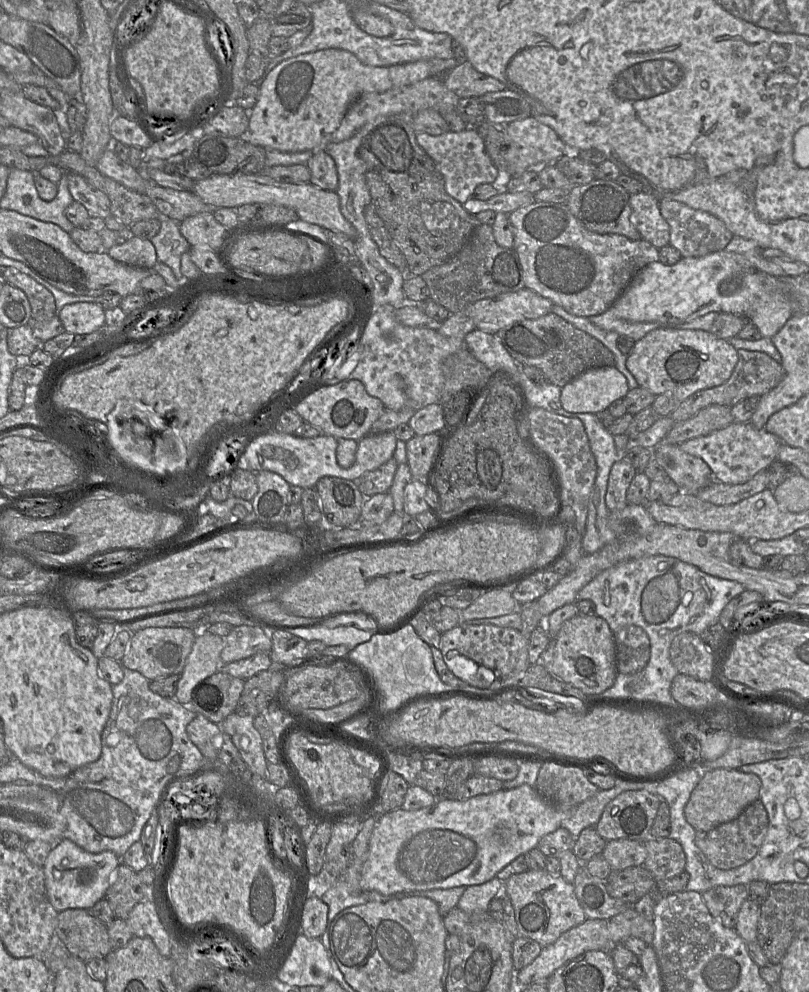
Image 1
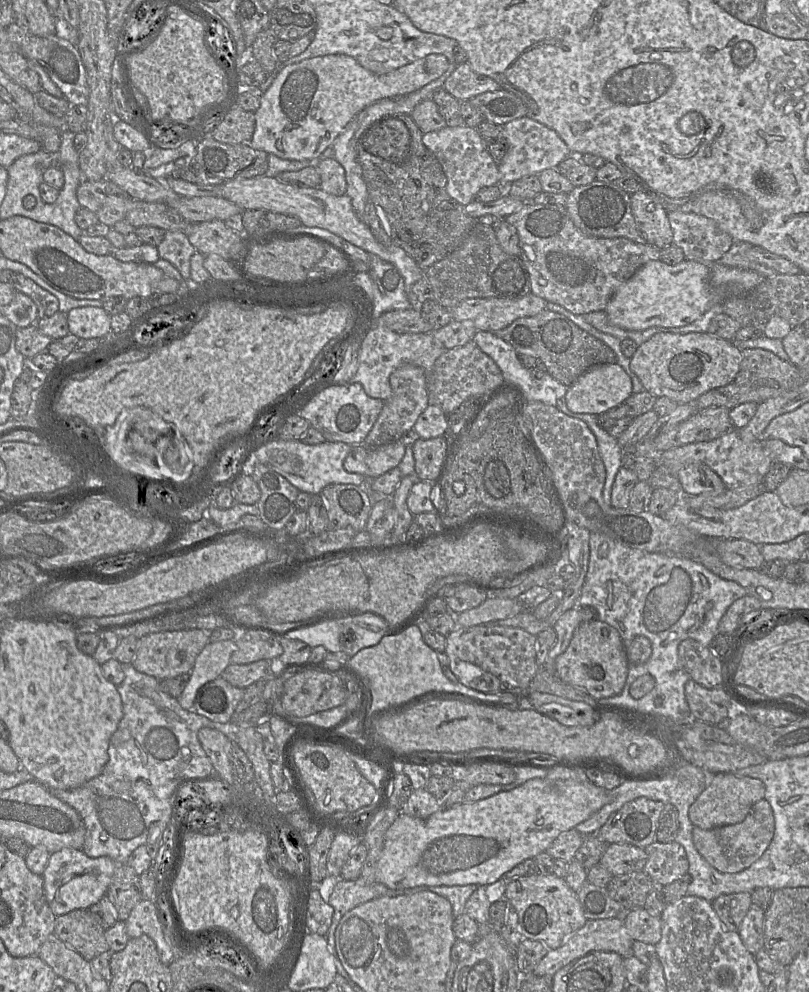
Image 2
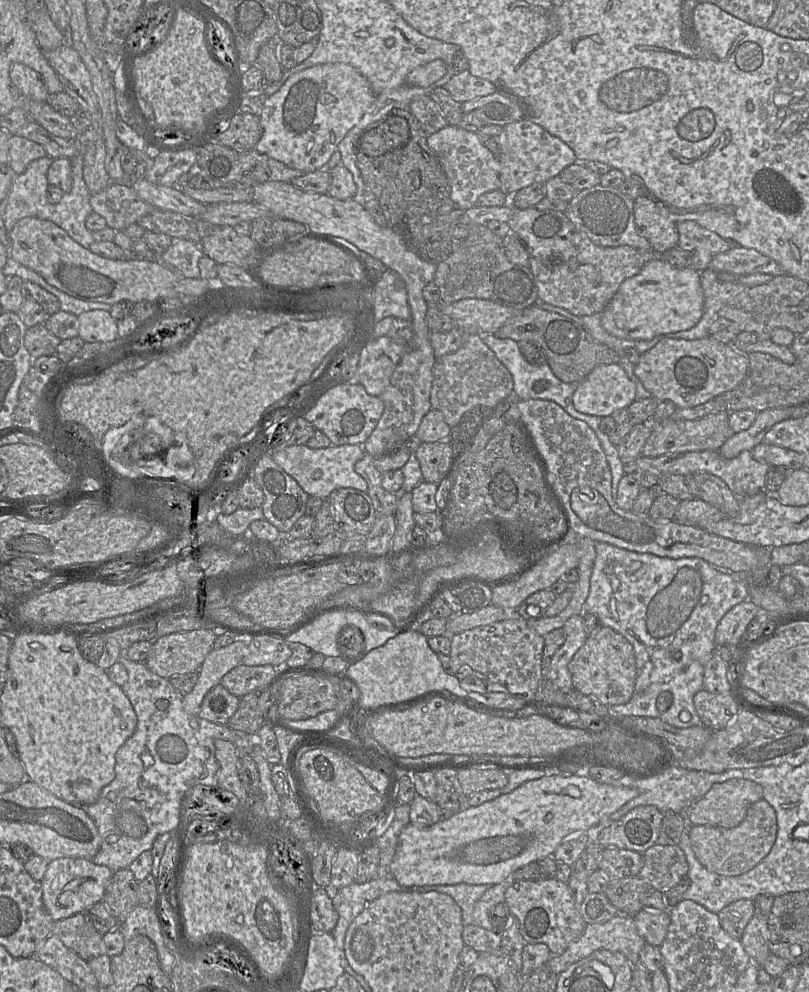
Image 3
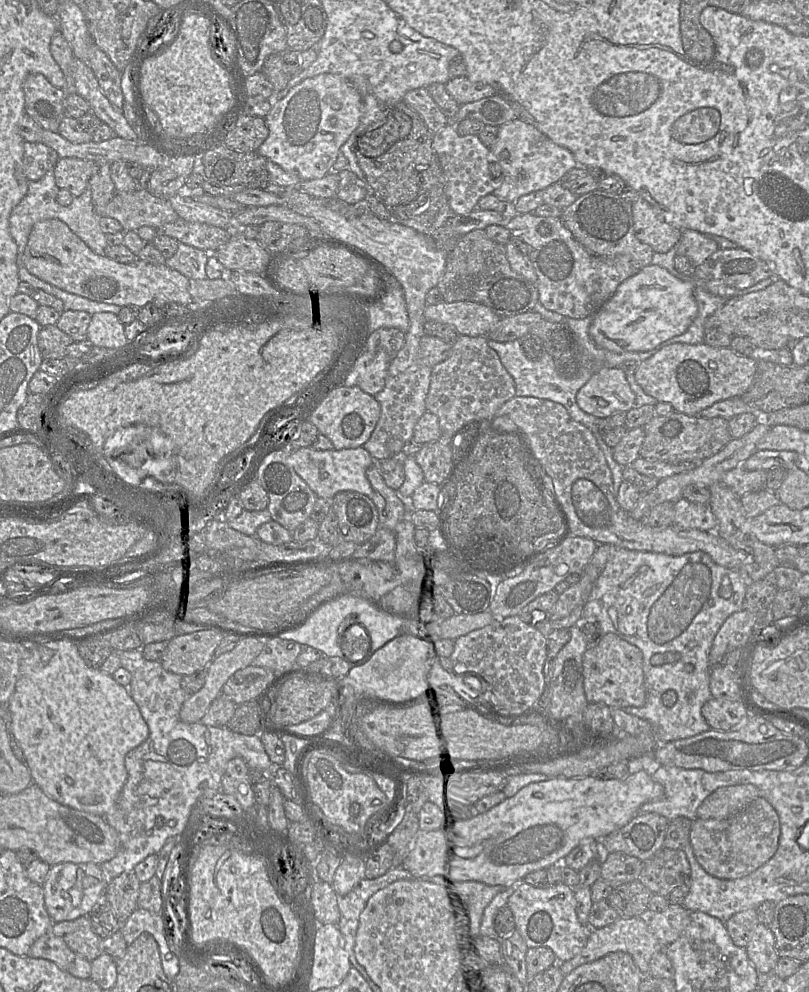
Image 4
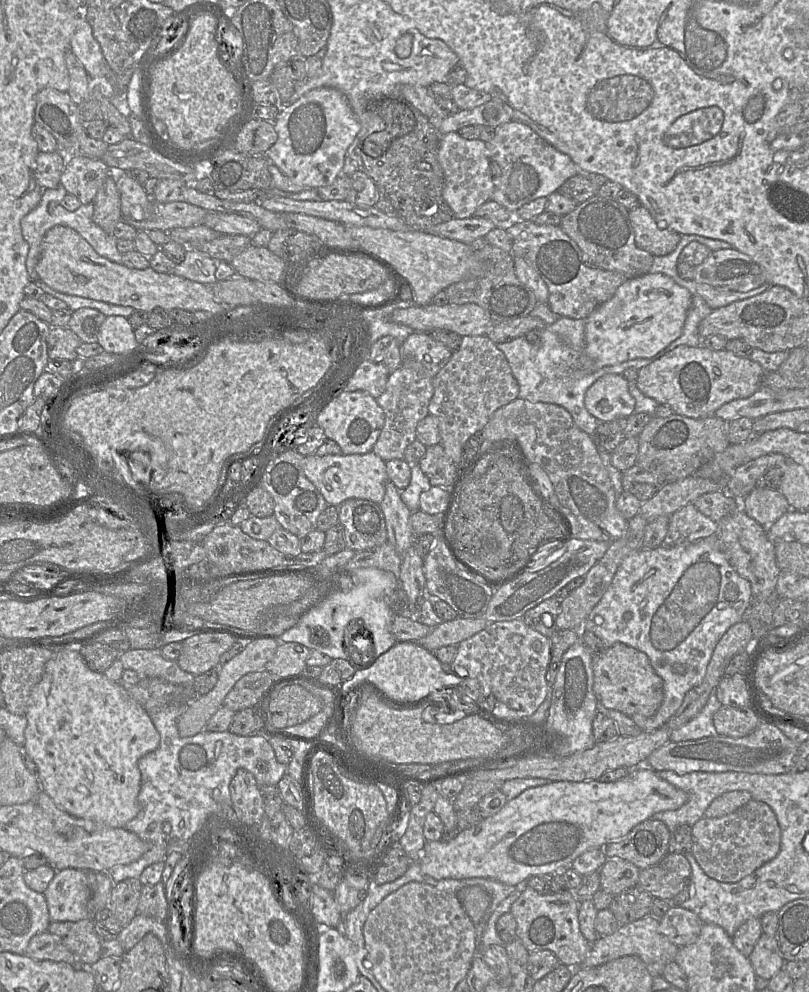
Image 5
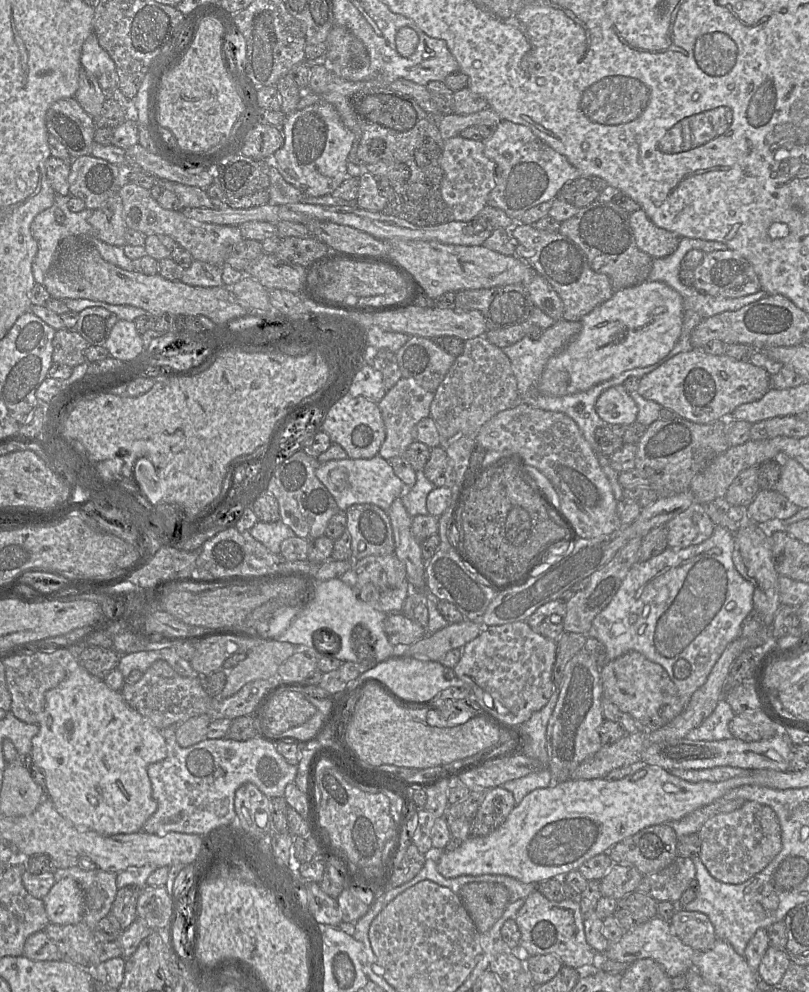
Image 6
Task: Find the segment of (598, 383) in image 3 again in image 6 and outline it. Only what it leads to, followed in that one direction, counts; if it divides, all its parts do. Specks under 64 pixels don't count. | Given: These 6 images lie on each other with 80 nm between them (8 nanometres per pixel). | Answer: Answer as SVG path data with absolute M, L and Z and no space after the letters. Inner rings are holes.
M623 384L603 391L595 403L595 410L606 424L629 426L637 418L638 407Z

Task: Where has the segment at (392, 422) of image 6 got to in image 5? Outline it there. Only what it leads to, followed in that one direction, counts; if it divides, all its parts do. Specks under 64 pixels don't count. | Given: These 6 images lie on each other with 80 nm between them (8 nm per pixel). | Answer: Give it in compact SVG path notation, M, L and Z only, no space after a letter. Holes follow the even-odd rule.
M401 365L390 373L384 393L376 398L384 411L385 421L372 451L384 461L404 459L406 448L416 440L418 423L429 414L428 406L433 394L433 380L413 369Z

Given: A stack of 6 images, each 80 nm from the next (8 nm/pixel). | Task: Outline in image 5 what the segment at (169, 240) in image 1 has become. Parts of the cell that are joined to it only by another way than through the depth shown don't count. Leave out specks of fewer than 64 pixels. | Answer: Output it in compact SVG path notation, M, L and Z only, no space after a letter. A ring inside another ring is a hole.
M187 249L184 260L176 264L173 273L195 282L213 284L217 281L215 271L216 260L197 249Z

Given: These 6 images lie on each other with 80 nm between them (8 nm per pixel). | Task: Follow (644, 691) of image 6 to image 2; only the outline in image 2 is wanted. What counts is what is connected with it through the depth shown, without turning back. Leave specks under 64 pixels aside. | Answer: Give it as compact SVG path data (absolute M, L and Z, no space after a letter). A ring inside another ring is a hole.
M598 619L581 622L567 649L556 659L556 675L565 683L591 695L595 700L620 694L625 686L629 663L618 631Z

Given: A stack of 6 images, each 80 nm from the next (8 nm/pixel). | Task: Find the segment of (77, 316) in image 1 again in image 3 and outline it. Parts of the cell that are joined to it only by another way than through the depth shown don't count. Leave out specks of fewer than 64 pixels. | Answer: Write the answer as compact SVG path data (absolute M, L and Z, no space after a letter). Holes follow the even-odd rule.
M90 310L78 315L78 336L85 342L109 342L118 337L117 320L105 310Z

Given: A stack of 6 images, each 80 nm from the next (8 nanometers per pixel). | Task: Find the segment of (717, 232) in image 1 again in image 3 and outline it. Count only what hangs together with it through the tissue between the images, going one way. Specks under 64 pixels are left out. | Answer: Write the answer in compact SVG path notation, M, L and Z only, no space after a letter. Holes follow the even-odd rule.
M693 220L677 222L676 229L679 234L677 247L689 253L691 266L698 272L709 267L717 254L726 252L733 246L732 242Z

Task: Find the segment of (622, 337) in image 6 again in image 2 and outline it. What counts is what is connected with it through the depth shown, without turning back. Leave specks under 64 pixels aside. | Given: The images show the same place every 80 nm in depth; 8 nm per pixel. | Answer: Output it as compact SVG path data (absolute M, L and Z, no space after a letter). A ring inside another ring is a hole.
M686 259L677 265L648 261L616 290L604 311L612 325L626 330L685 326L699 319L713 305L708 277L709 266L697 261Z

